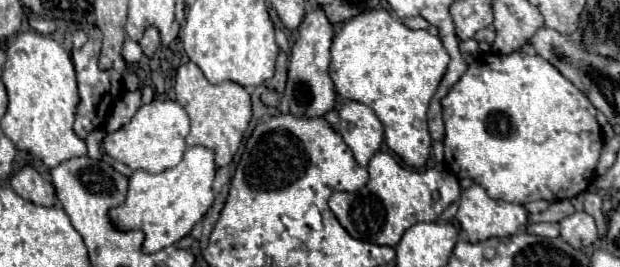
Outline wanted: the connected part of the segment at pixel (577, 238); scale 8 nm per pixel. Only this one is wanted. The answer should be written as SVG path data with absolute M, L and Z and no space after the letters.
M575 212L561 220L561 238L577 248L587 248L597 240L597 226L587 212Z

